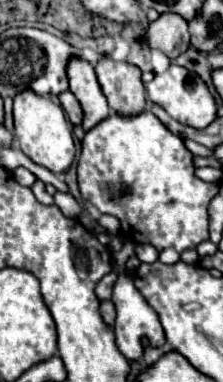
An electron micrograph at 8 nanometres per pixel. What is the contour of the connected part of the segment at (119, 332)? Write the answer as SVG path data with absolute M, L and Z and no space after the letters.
M118 273L116 285L114 285L114 295L112 301L116 305L116 325L114 325L114 335L116 335L116 345L122 351L122 355L130 361L136 361L142 357L144 347L142 347L142 337L148 337L154 347L160 347L164 343L164 331L158 321L156 311L144 301L142 293L134 287L132 275L130 273Z

